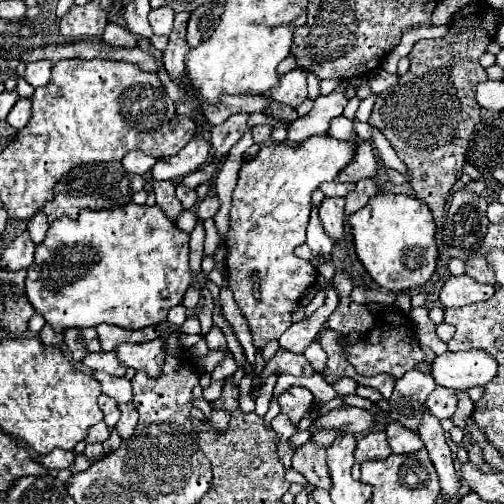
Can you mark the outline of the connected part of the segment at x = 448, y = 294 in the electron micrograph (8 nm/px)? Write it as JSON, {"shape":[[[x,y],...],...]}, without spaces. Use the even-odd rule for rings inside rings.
{"shape":[[[457,275],[449,277],[439,293],[439,299],[445,307],[463,307],[477,301],[487,301],[493,297],[491,285],[481,285],[469,275]]]}

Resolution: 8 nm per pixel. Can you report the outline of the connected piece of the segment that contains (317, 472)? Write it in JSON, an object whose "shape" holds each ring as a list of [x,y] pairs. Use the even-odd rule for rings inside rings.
{"shape":[[[317,431],[305,445],[301,445],[293,457],[291,467],[299,471],[311,487],[317,489],[331,489],[331,477],[327,469],[325,449],[333,443],[333,439],[339,435],[339,431]]]}

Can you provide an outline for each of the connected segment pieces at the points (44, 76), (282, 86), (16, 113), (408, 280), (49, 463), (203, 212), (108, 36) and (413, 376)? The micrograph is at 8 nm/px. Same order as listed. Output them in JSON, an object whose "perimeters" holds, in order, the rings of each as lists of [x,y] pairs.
{"perimeters":[[[[47,59],[27,63],[25,81],[27,81],[31,87],[41,87],[41,85],[47,85],[47,83],[49,83],[49,79],[51,79],[51,67],[53,67],[53,63],[49,63]]],[[[293,69],[281,77],[281,83],[273,87],[271,97],[279,103],[299,107],[305,97],[307,97],[307,81],[305,81],[305,71]]],[[[21,97],[17,101],[17,105],[11,109],[11,113],[7,115],[7,123],[15,129],[23,129],[31,119],[31,99]]],[[[379,193],[369,203],[349,217],[353,245],[359,261],[373,281],[393,293],[421,287],[431,279],[437,267],[435,223],[429,207],[413,195]]],[[[53,449],[51,453],[39,457],[39,463],[47,469],[67,469],[71,467],[75,459],[75,453],[73,451],[63,451],[63,449]]],[[[207,195],[201,203],[199,203],[199,207],[197,207],[197,217],[199,219],[211,219],[211,217],[215,217],[215,213],[219,211],[219,207],[221,207],[221,203],[219,203],[219,199],[217,199],[217,195]]],[[[109,23],[109,25],[105,27],[103,41],[107,41],[109,45],[115,45],[115,47],[137,47],[139,41],[141,41],[141,37],[133,35],[131,31],[127,31],[127,29],[121,27],[121,25]]],[[[421,371],[405,373],[395,383],[393,395],[389,399],[391,419],[407,427],[409,431],[417,431],[423,415],[423,403],[435,387],[437,385],[429,373],[421,373]]]]}

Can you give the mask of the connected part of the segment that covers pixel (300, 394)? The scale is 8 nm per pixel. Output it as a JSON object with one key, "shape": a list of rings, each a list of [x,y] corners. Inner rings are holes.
{"shape":[[[289,387],[285,393],[279,395],[281,413],[285,413],[293,425],[301,421],[301,417],[311,409],[313,395],[305,387]]]}

